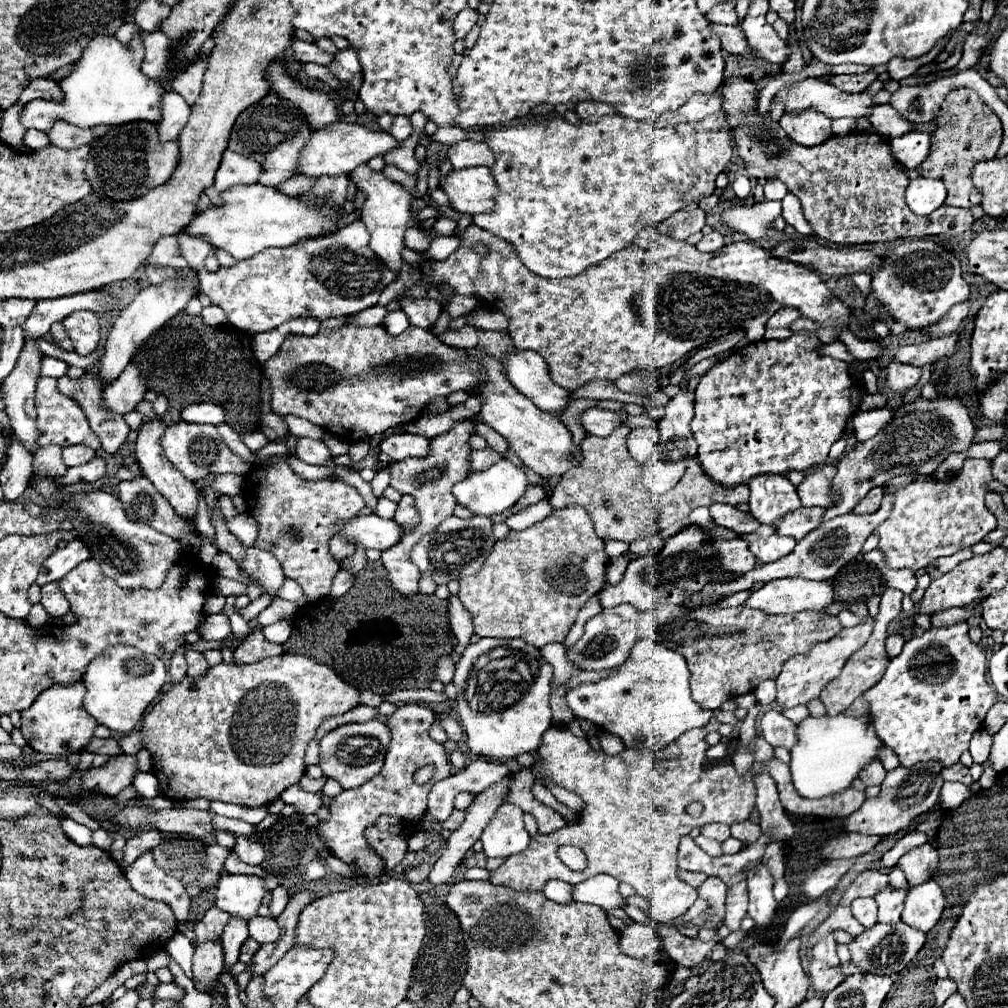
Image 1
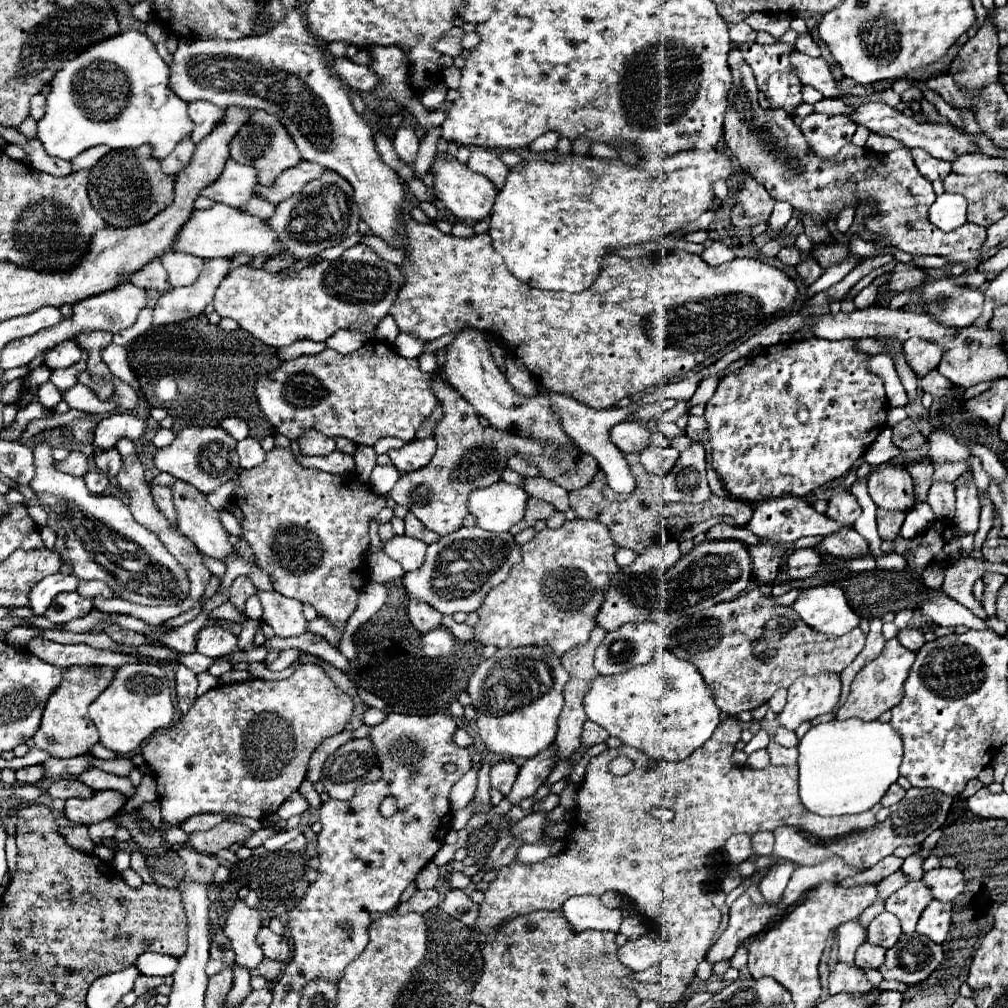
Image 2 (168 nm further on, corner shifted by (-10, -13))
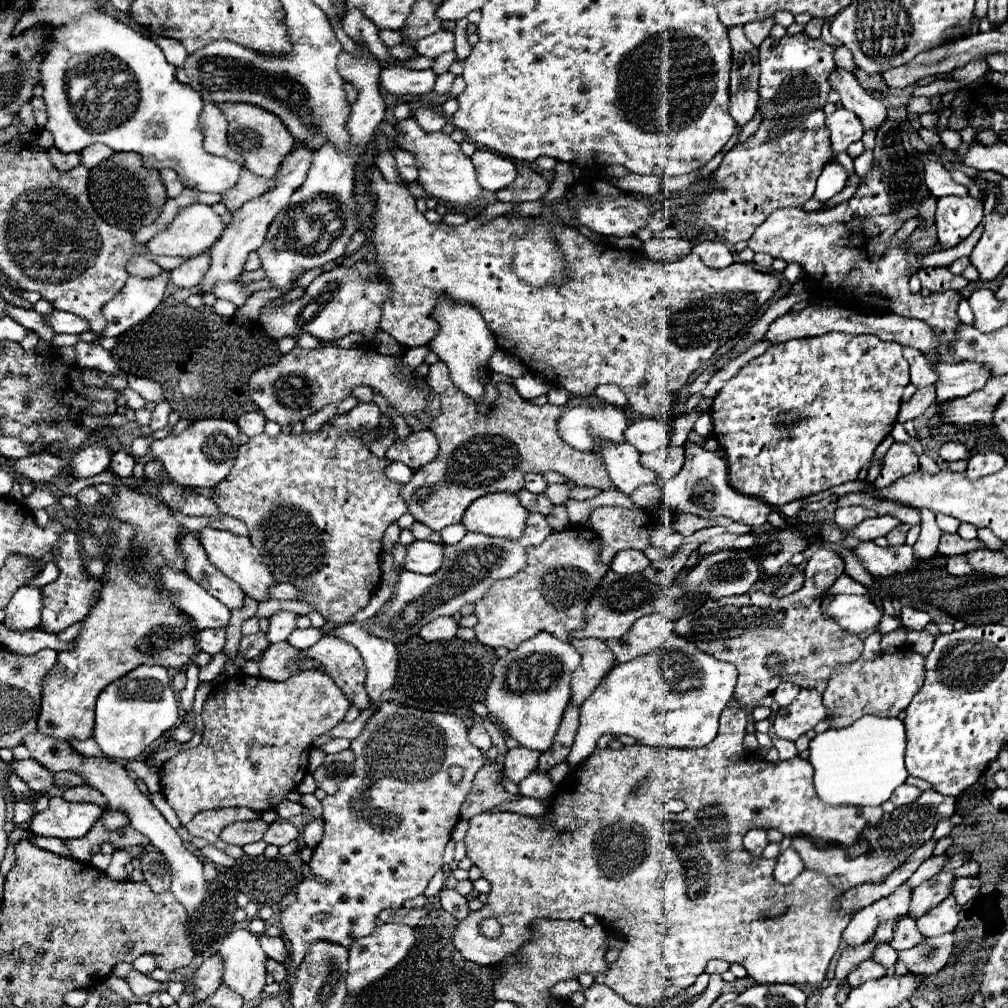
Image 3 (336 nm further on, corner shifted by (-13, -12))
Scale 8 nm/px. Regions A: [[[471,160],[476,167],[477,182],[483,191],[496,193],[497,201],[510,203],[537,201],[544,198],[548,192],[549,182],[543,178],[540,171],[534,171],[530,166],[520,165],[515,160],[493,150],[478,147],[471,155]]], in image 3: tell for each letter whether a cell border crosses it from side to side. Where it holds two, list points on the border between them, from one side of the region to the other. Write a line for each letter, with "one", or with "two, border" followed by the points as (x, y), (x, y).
A: two, border (518, 164), (516, 166), (517, 173), (511, 183), (496, 193)

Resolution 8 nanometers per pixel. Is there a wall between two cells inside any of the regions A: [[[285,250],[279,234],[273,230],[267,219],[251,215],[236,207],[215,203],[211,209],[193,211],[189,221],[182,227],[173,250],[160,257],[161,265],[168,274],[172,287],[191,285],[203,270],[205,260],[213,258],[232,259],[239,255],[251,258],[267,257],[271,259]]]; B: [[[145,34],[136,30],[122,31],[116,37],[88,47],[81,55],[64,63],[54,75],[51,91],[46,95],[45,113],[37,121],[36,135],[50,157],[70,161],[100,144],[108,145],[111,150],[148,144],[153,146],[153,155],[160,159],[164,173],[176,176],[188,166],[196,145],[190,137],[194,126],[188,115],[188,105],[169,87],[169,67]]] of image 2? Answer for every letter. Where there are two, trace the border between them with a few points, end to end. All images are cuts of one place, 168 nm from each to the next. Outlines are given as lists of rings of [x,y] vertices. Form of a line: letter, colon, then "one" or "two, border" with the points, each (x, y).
A: two, border (173, 250), (196, 254), (204, 260)
B: two, border (189, 136), (186, 135), (171, 152), (160, 160)

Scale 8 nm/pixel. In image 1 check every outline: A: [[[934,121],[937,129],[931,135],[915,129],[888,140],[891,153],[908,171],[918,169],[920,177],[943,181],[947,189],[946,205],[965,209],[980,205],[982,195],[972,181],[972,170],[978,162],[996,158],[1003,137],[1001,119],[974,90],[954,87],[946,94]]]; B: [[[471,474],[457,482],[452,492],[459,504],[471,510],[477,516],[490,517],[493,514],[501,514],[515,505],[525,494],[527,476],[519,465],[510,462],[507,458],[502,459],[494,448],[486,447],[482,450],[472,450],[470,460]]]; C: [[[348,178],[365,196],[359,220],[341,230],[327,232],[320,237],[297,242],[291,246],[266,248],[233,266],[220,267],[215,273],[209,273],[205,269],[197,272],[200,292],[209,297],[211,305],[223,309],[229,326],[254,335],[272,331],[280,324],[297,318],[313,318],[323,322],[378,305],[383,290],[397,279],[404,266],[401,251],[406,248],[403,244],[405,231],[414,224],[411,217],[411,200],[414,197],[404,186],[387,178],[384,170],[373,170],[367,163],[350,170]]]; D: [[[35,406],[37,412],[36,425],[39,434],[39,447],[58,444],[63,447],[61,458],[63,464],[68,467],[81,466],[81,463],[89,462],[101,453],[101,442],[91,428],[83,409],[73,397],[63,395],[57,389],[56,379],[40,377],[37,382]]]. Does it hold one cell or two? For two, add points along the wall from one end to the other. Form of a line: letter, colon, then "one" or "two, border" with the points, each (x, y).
A: two, border (930, 135), (929, 152), (918, 169)
B: two, border (501, 459), (482, 470), (471, 471)
C: two, border (360, 218), (369, 234), (370, 249), (390, 269), (398, 274)
D: two, border (63, 447), (80, 443), (87, 445), (97, 453)

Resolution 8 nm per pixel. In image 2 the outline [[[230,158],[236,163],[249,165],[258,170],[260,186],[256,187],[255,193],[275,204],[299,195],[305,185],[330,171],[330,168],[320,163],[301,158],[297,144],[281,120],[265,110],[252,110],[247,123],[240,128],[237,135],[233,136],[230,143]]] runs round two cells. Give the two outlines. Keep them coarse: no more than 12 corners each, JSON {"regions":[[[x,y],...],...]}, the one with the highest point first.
{"regions":[[[252,110],[230,158],[255,167],[260,185],[304,161],[281,120]],[[304,160],[255,193],[270,203],[299,195],[330,168]]]}

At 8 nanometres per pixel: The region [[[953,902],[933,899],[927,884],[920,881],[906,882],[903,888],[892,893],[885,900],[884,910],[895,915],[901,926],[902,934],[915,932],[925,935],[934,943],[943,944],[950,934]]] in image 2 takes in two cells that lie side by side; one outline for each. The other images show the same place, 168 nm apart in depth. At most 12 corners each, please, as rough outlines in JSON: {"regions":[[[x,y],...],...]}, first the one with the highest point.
{"regions":[[[921,880],[906,882],[885,900],[902,934],[913,934],[933,896]],[[933,899],[916,932],[943,944],[950,934],[953,902]]]}

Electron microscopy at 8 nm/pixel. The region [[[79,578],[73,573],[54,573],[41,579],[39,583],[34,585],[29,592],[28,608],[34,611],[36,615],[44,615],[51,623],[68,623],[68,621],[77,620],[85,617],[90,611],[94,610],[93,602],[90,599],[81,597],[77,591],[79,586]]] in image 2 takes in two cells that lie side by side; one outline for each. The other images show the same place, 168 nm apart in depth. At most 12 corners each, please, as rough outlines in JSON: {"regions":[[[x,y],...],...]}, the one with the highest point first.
{"regions":[[[54,573],[29,592],[28,608],[44,615],[59,593],[77,591],[73,573]],[[78,591],[62,592],[44,617],[51,623],[85,617],[93,602]]]}

